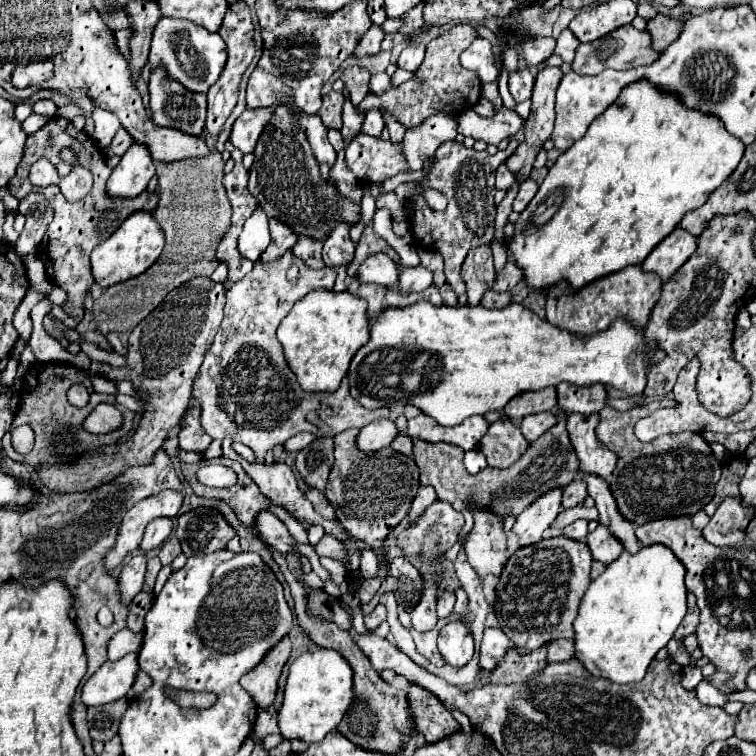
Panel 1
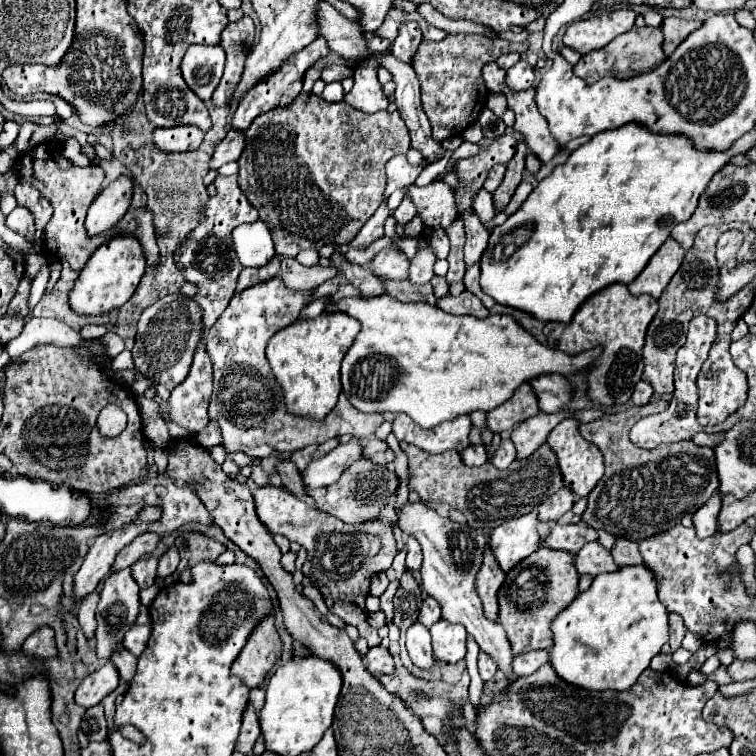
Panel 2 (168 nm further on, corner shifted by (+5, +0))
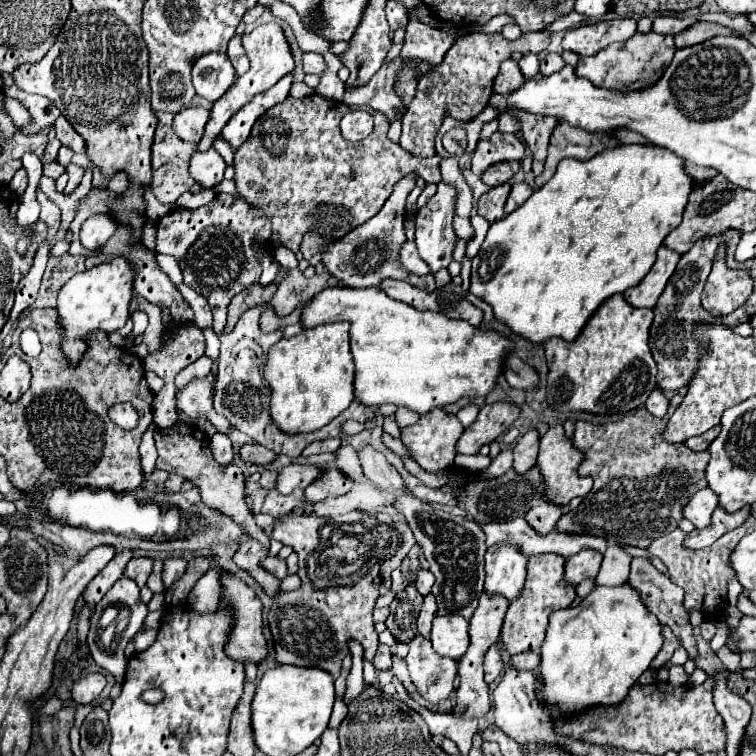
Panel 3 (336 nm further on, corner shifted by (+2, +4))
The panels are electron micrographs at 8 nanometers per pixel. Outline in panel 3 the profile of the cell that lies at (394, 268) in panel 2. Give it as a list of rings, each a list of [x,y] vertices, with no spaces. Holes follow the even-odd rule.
[[[408,241],[408,243],[402,245],[402,249],[400,249],[400,261],[414,275],[428,275],[430,273],[430,267],[426,267],[426,263],[422,261],[422,257],[418,255],[416,243]]]

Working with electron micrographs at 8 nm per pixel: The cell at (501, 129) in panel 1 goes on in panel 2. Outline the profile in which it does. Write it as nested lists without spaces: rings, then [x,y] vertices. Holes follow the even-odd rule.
[[[493,95],[493,97],[489,97],[487,107],[489,107],[497,117],[501,117],[501,115],[507,111],[507,99],[505,99],[503,95]]]

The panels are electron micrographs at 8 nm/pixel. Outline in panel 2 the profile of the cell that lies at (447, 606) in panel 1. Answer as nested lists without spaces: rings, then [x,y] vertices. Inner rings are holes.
[[[427,597],[423,601],[423,607],[421,607],[421,615],[419,615],[419,621],[425,625],[425,627],[431,627],[433,623],[437,623],[441,619],[441,611],[439,611],[439,601],[437,599],[431,599]]]

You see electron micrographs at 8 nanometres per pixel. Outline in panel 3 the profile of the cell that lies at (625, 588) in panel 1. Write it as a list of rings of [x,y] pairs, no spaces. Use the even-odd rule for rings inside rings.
[[[628,583],[620,587],[596,587],[580,607],[554,611],[542,643],[542,661],[538,667],[538,679],[542,683],[540,697],[548,705],[550,715],[554,719],[568,719],[578,715],[578,711],[588,711],[588,707],[618,707],[628,695],[628,689],[658,655],[662,647],[660,629],[662,625],[658,619],[648,613],[640,595]]]

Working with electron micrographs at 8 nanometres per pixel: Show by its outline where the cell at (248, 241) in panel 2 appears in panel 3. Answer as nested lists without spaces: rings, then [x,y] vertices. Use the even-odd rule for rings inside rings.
[[[266,251],[266,255],[260,255],[260,259],[262,259],[262,277],[258,283],[260,283],[260,287],[268,287],[276,277],[278,263],[276,263],[274,255],[270,255],[268,251]]]

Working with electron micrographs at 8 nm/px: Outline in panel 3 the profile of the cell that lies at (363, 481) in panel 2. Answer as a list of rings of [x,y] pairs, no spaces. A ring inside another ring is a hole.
[[[328,469],[312,485],[304,489],[304,495],[308,503],[316,503],[326,497],[340,497],[348,493],[350,487],[352,487],[352,481],[346,479],[338,469]]]

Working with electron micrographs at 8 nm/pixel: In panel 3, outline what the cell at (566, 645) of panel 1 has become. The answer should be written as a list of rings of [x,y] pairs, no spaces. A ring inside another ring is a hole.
[[[518,653],[514,657],[510,657],[510,667],[522,671],[522,669],[536,669],[540,663],[540,655],[538,653]]]

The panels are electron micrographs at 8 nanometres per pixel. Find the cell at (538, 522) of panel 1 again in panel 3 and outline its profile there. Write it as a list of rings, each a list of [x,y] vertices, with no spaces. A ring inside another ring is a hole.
[[[496,545],[486,551],[486,583],[484,591],[488,595],[502,595],[512,603],[522,593],[522,583],[526,579],[526,563],[528,557],[524,557],[516,547],[512,545]]]

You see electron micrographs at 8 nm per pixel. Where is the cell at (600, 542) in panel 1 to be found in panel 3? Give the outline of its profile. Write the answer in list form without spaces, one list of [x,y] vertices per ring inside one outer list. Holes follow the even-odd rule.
[[[590,549],[580,551],[566,559],[564,581],[578,585],[584,579],[596,579],[600,571],[600,563],[602,563],[602,555],[598,555],[596,551],[590,551]]]

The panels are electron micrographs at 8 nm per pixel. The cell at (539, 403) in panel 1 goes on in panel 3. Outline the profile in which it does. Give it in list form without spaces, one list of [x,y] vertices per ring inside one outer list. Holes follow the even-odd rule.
[[[494,403],[484,405],[478,413],[478,419],[462,433],[458,439],[456,453],[462,455],[478,455],[482,445],[492,443],[502,433],[510,429],[510,425],[516,421],[520,409],[510,403]]]

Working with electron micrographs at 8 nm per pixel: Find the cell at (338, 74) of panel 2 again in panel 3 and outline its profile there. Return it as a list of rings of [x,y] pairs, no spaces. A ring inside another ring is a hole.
[[[304,53],[302,55],[302,63],[304,63],[304,73],[314,73],[314,75],[322,75],[326,65],[324,65],[324,57],[318,53]]]

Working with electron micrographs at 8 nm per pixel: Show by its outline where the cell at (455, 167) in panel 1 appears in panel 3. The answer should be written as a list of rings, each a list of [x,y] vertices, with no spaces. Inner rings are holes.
[[[492,133],[488,139],[480,139],[474,155],[472,155],[472,171],[476,175],[482,175],[490,165],[506,161],[506,159],[516,159],[520,161],[526,153],[524,139],[520,135],[512,133]]]

